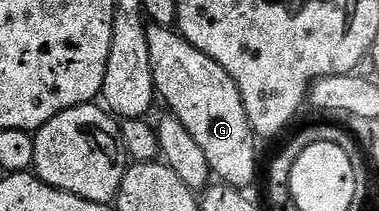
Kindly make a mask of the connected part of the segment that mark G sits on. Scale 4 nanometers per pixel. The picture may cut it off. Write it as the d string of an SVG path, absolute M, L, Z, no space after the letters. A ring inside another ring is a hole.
M147 26L147 49L151 52L156 94L165 98L169 106L166 108L195 137L214 176L230 187L249 189L257 179L259 139L249 124L249 108L243 105L243 97L227 69L211 61L207 53L195 49L173 27Z

